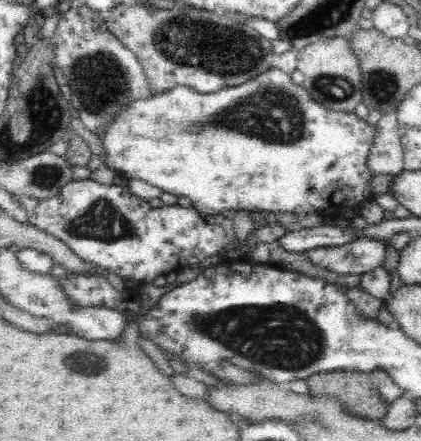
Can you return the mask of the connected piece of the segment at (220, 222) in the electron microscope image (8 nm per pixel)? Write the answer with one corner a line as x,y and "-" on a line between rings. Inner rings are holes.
90,179
75,180
63,187
61,193
53,199
39,201
19,197
19,200
26,209
31,224
69,245
87,263
108,272
113,271
125,280
153,282
161,275
177,272
179,267
195,265
205,261
207,257
218,255
236,239
232,220
221,214
201,215
193,206
181,207
178,204
151,208
147,200
131,194
127,185
105,186

